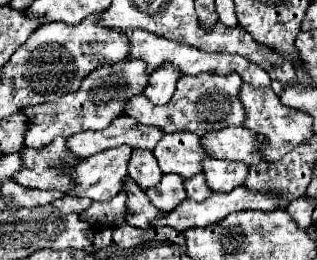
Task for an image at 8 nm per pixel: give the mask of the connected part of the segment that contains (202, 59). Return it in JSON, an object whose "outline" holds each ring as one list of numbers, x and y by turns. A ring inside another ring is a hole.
{"outline":[[121,28,117,32,125,34,127,40,129,40,129,56,125,60,139,58,139,60,147,62,147,74,153,74,161,64,173,64,175,68,179,68,179,72,191,74,191,76,197,76,201,72,221,72,221,74,237,72,243,78,243,82,247,82,247,84,253,84,253,86,269,86,271,84,269,74,261,66,245,60,243,56,209,56,207,52,201,52,201,50,197,50,193,46,161,40,159,36,153,36,153,34,145,32,145,30,139,30,139,28,125,28,125,30]]}

